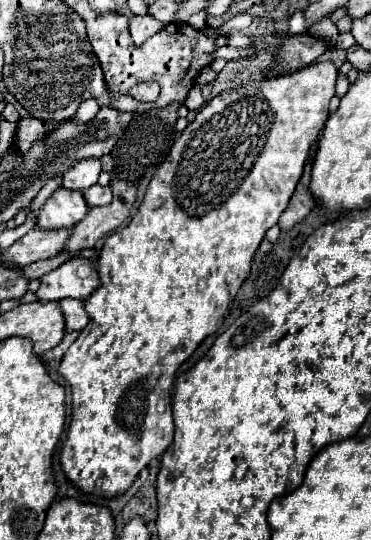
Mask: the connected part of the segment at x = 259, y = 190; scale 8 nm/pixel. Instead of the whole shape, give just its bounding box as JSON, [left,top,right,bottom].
[58,62,338,498]

